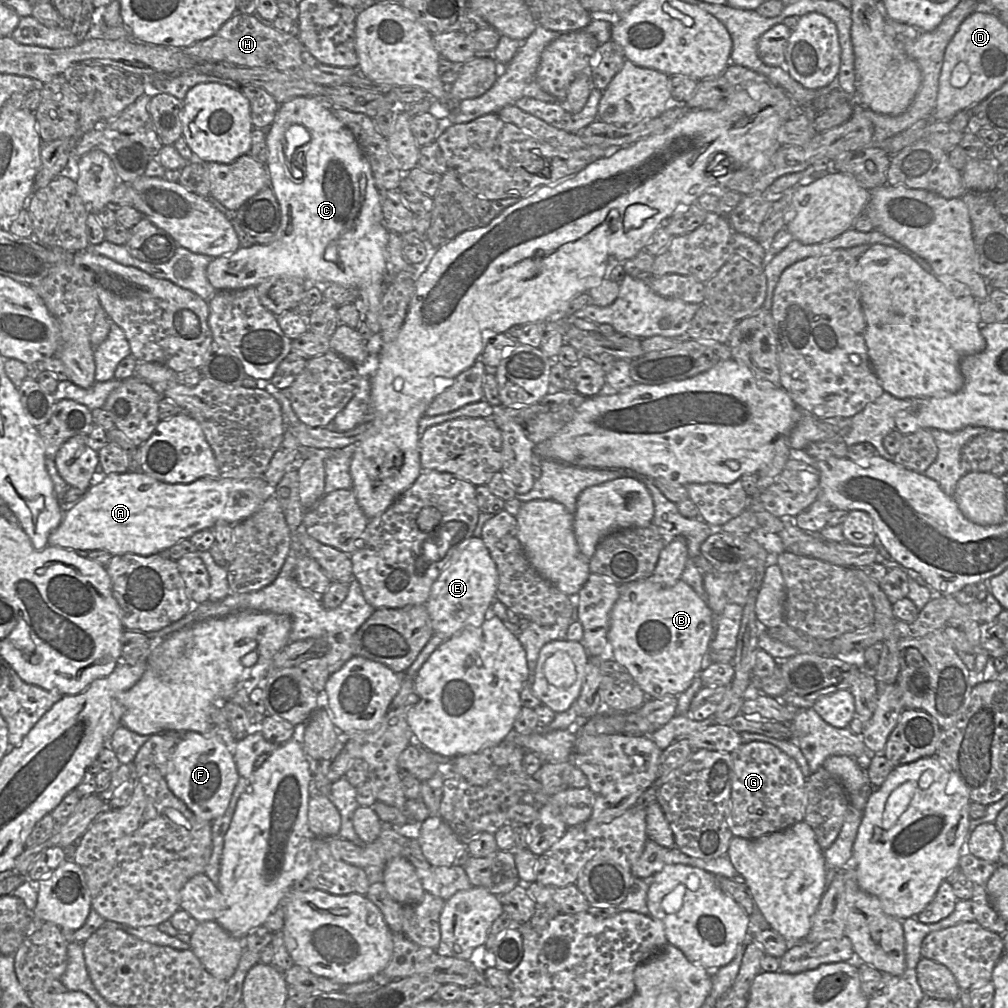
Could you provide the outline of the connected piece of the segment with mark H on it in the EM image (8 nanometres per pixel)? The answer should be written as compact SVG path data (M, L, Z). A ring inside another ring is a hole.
M239 12L225 22L215 35L184 47L182 50L199 63L230 62L241 67L277 70L322 86L351 85L351 76L357 70L323 64L308 51L294 32L281 32L259 22L254 14Z

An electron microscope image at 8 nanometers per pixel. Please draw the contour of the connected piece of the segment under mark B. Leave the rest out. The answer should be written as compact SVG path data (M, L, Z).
M650 577L619 586L619 589L619 597L610 614L608 656L629 672L648 698L680 695L691 686L701 671L704 656L710 651L716 625L713 612L681 579L675 585L665 587Z

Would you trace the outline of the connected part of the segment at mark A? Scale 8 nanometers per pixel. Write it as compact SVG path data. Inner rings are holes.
M125 472L121 474L106 475L102 482L92 484L85 493L85 496L73 506L64 506L64 516L60 525L53 530L48 537L48 545L60 547L67 550L103 550L107 551L112 556L123 554L136 554L141 556L149 556L158 554L163 550L171 548L173 545L182 540L189 539L193 534L206 530L213 529L217 524L227 523L232 526L238 522L248 518L254 514L264 501L275 494L276 486L270 485L263 477L248 478L248 479L232 479L221 476L220 478L200 478L188 484L168 484L156 480L144 473Z

